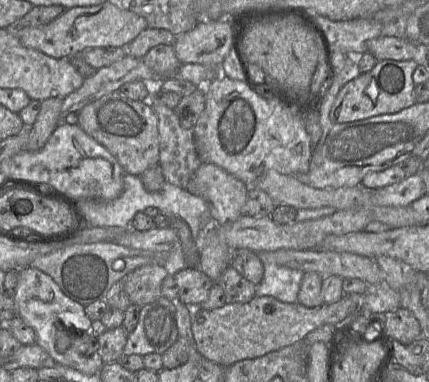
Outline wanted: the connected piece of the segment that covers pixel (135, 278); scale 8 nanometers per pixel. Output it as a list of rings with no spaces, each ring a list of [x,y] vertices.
[[[162,263],[148,264],[128,273],[122,284],[131,303],[142,307],[161,296],[162,282],[168,275]]]

